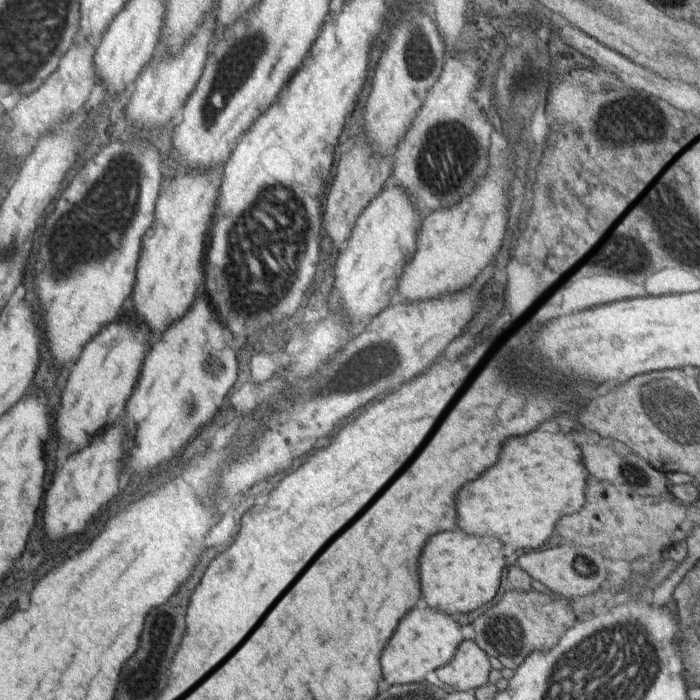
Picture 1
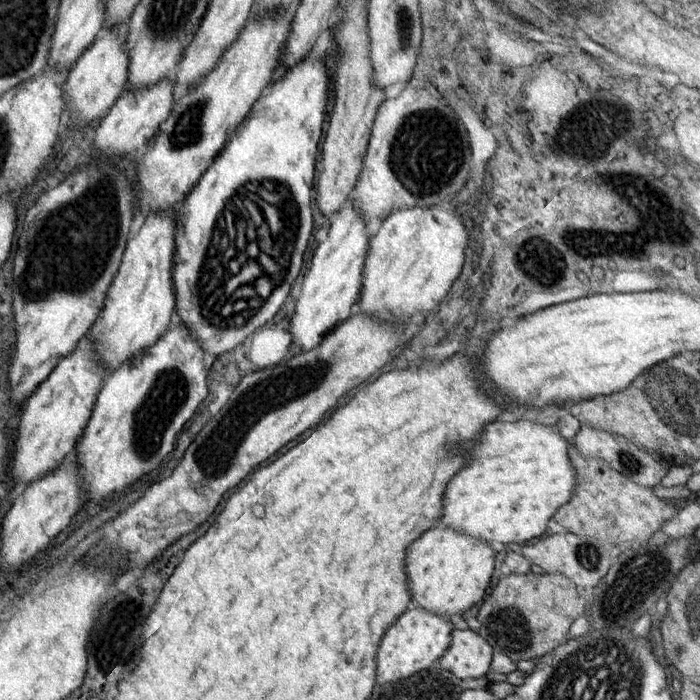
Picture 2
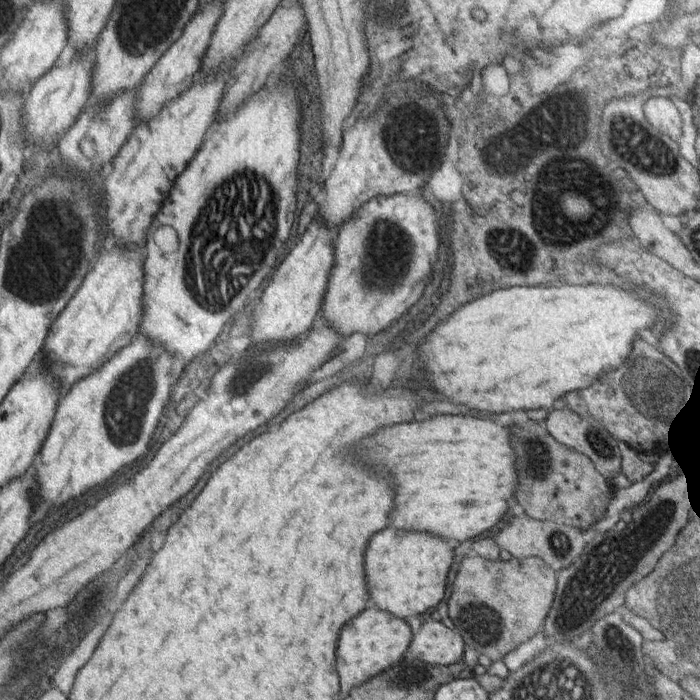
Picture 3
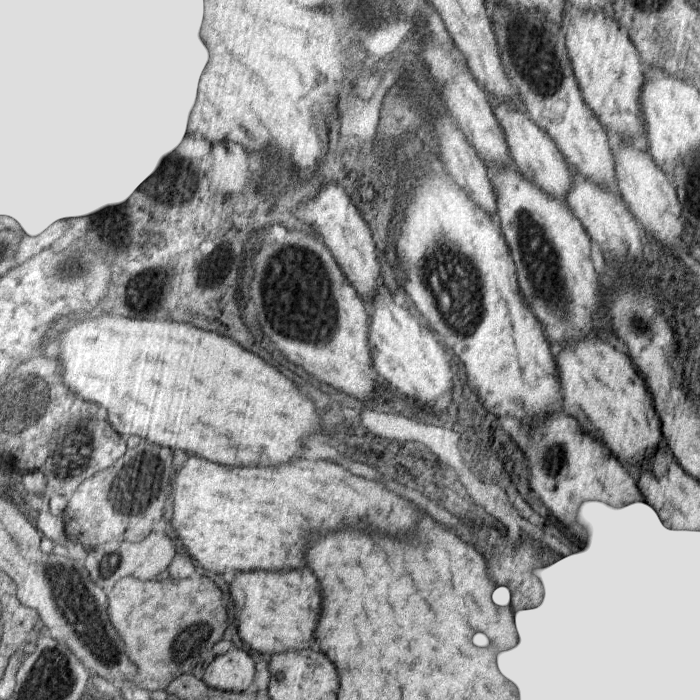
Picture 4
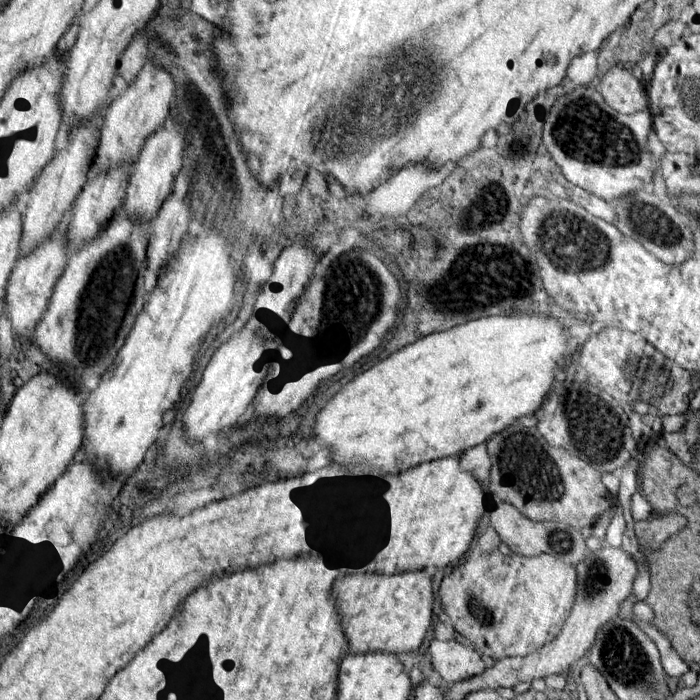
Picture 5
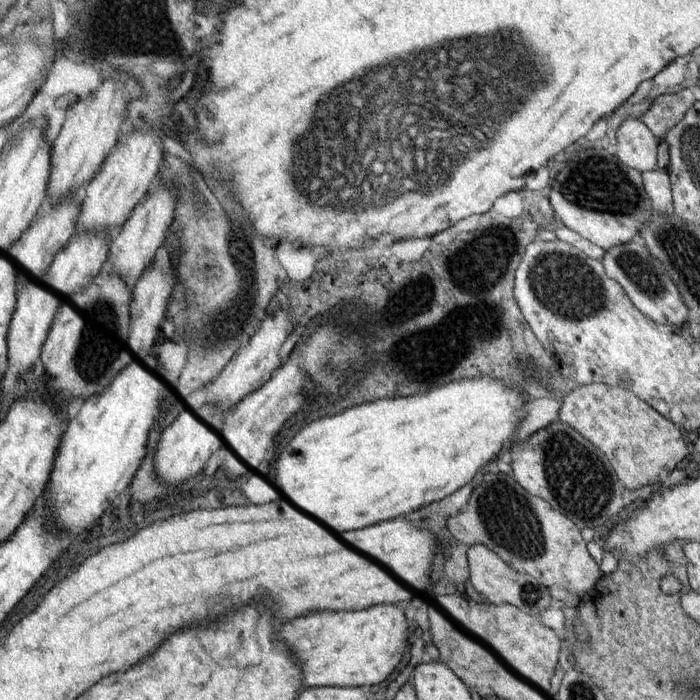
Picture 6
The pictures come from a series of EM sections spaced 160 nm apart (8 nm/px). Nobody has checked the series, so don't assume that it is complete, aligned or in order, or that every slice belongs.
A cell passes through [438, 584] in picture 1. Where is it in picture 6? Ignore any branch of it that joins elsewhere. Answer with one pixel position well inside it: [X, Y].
[342, 649]

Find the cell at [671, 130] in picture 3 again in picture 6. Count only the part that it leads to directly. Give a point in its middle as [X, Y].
[638, 148]

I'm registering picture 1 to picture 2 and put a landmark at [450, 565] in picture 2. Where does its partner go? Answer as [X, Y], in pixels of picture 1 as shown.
[447, 573]

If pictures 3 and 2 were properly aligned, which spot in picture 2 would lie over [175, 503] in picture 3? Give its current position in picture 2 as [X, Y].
[190, 528]

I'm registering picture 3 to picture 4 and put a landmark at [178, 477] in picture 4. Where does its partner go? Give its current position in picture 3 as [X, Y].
[492, 453]

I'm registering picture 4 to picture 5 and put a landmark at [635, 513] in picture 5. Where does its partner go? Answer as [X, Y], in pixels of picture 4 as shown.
[37, 535]

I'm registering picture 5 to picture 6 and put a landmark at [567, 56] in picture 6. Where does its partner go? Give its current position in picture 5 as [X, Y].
[540, 7]

